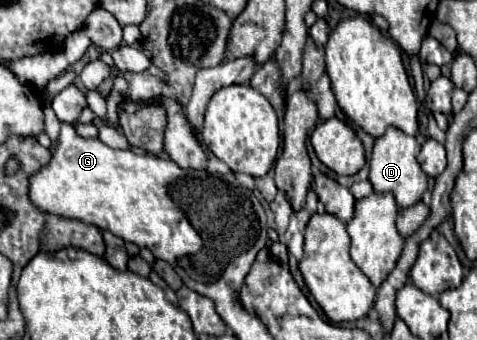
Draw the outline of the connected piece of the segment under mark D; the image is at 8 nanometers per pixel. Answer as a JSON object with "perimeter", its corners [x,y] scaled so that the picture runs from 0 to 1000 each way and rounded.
{"perimeter":[[[813,374],[801,403],[788,409],[780,462],[776,462],[776,538],[792,568],[826,568],[834,609],[860,609],[885,585],[885,568],[897,544],[897,515],[881,497],[872,456],[881,450],[881,426],[864,397],[830,374]]]}

